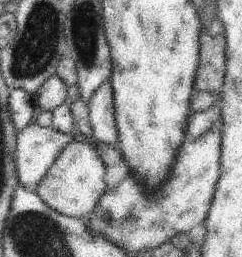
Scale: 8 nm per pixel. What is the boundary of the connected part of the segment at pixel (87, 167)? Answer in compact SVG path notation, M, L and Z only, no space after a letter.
M82 138L71 140L63 146L47 173L35 186L45 205L64 216L82 219L95 207L105 190L105 166L97 150Z

